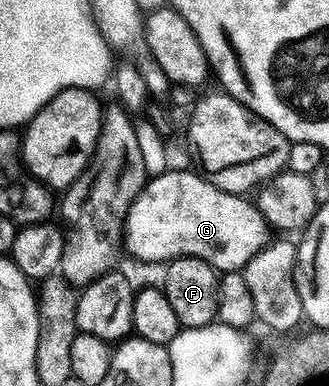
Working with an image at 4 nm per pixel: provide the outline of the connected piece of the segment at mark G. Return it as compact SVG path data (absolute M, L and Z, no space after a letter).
M169 169L151 176L144 184L124 222L127 254L129 251L144 263L159 265L182 257L198 257L217 272L240 271L254 253L270 242L268 222L251 198L218 189L203 174L193 171Z

